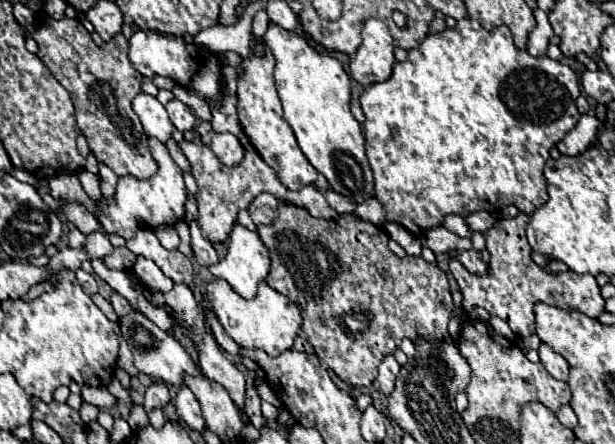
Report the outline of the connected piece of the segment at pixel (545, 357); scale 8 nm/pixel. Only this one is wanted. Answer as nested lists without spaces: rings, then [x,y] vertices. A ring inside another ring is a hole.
[[[541,344],[539,348],[539,358],[541,364],[545,366],[545,370],[555,378],[555,380],[563,380],[567,382],[569,378],[569,366],[565,362],[565,358],[561,354],[557,354],[553,348],[549,348],[547,344]]]

